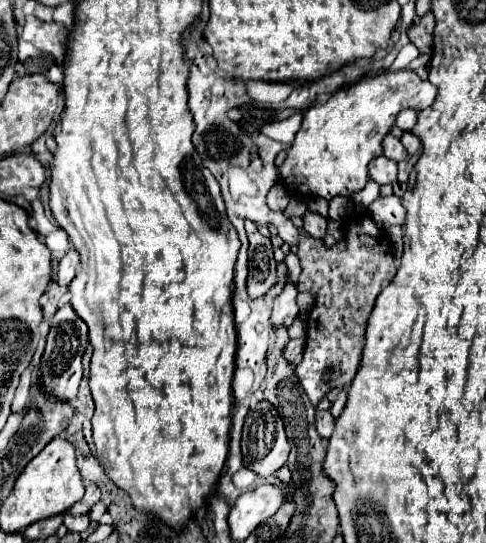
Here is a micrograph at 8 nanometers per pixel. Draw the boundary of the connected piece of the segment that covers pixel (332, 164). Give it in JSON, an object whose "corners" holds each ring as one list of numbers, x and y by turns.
{"corners":[[407,69,389,71,387,75,377,75,377,77,363,77,355,85,333,93,325,105,315,105,303,115,301,129,297,131,297,137,295,137,291,149,287,151,287,159,283,161,283,165,277,167,277,173,283,181,283,185,287,189,291,189,293,193,297,191,303,196,323,197,327,201,331,201,337,195,351,197,353,193,357,193,365,187,365,183,369,179,369,175,367,175,369,161,383,155,381,141,393,127,397,113,403,109,423,111,429,105,433,105,435,95,437,95,437,89,431,83,421,81,415,71,407,71]]}

